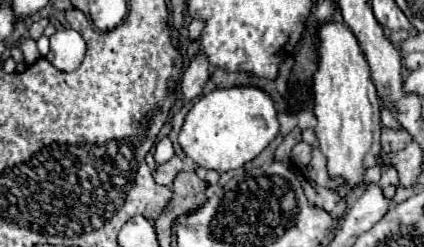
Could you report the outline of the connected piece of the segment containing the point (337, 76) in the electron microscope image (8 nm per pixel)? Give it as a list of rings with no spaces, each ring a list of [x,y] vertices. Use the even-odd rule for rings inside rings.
[[[325,22],[317,30],[317,72],[313,76],[315,96],[315,134],[319,150],[327,156],[329,174],[343,176],[349,188],[363,184],[363,172],[377,164],[377,152],[381,148],[381,120],[379,120],[379,98],[373,88],[369,66],[361,54],[355,34],[341,22]]]

